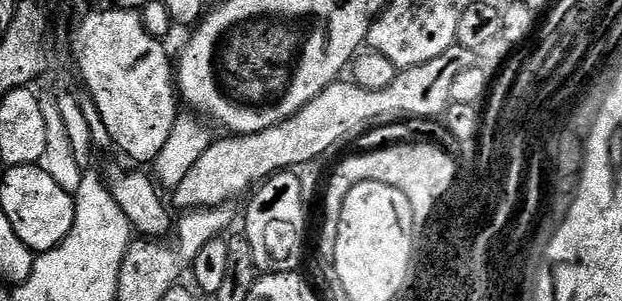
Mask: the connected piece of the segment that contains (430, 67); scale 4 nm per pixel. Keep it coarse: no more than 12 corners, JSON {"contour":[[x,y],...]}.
{"contour":[[453,45],[369,92],[329,84],[268,130],[223,136],[174,209],[234,203],[378,118],[435,118],[476,51]]}

